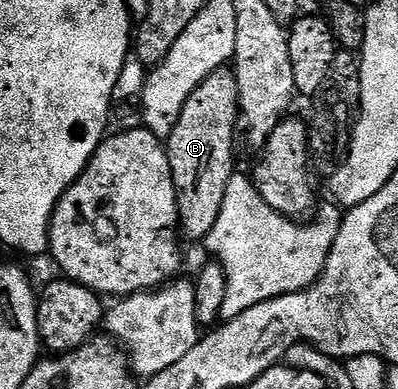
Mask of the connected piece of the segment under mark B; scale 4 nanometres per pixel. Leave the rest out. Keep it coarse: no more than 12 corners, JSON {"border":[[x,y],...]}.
{"border":[[216,70],[167,139],[179,230],[204,240],[235,172],[239,92]]}

